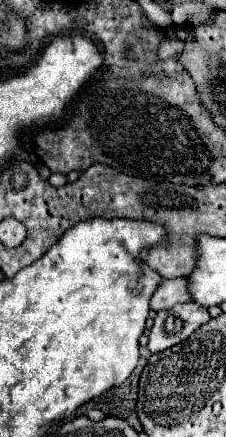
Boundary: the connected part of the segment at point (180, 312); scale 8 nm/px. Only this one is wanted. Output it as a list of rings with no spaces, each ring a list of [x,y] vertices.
[[[194,302],[176,304],[170,310],[160,310],[150,330],[148,350],[152,354],[158,354],[178,342],[184,342],[194,330],[198,330],[208,320],[210,320],[208,310],[204,306],[200,308]]]

